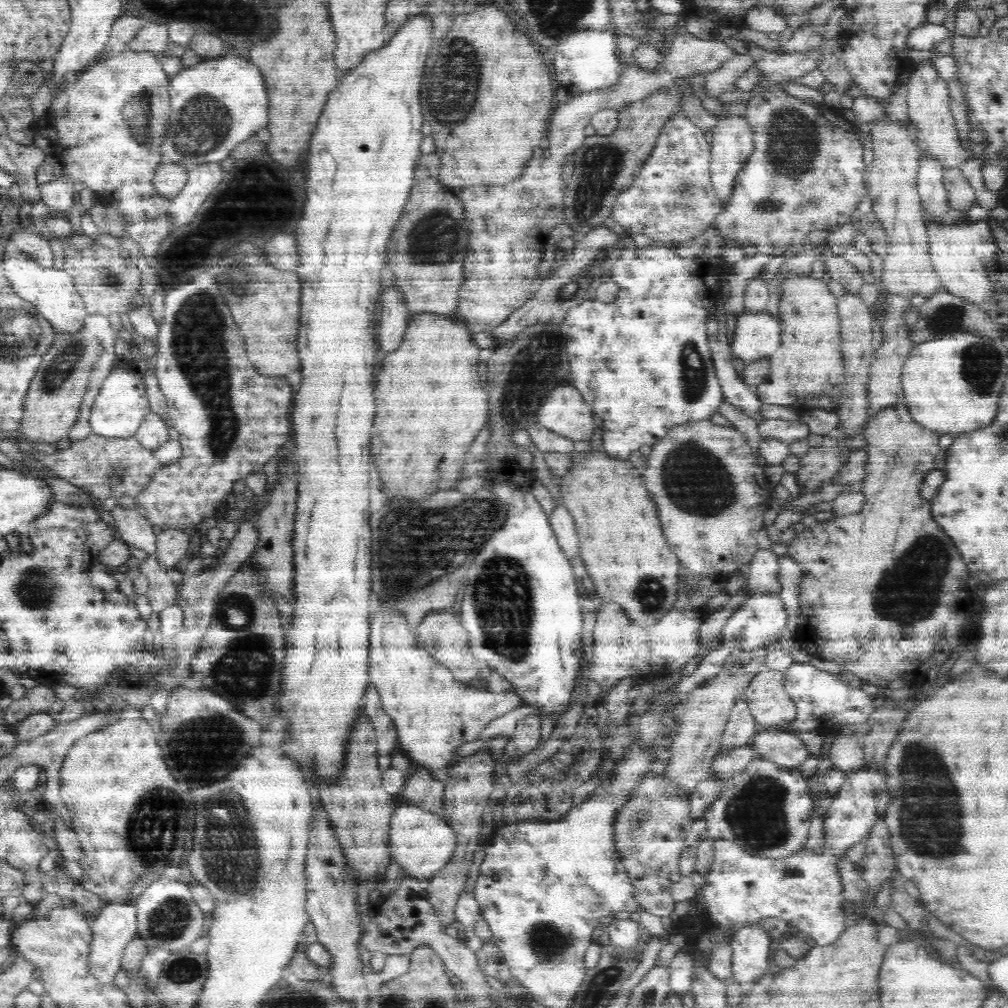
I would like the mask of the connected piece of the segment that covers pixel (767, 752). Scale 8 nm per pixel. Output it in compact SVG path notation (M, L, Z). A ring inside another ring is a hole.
M777 727L759 728L748 745L756 760L767 760L779 767L792 768L810 756L795 732Z

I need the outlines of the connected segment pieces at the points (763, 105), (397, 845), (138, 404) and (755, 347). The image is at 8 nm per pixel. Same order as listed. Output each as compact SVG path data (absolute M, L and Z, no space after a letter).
M764 90L762 93L756 95L747 101L746 121L750 125L750 129L754 134L754 152L748 158L748 163L740 172L738 180L736 180L736 188L734 188L734 196L726 204L726 208L719 212L714 219L712 226L715 229L714 234L724 242L724 245L738 244L738 245L751 245L757 248L759 253L766 255L779 256L790 248L795 253L801 253L806 250L806 243L809 232L812 230L828 230L833 231L841 226L850 223L850 216L856 210L858 204L867 193L867 181L864 178L868 175L868 167L864 162L864 136L860 136L859 128L853 121L848 121L842 116L840 109L834 110L832 106L825 106L824 104L810 105L806 104L803 100L790 96L784 90L774 90L772 92Z
M400 804L392 813L389 824L391 857L405 878L412 881L430 880L453 858L456 846L455 834L439 812L426 812Z
M133 360L134 365L129 365L124 370L110 372L102 384L102 390L96 397L90 409L88 420L89 434L105 438L122 438L132 436L140 424L142 415L149 409L149 402L144 389L144 383L140 376L134 373L134 366L141 366Z
M760 309L738 316L731 348L748 364L760 357L770 357L781 342L782 317L770 309Z

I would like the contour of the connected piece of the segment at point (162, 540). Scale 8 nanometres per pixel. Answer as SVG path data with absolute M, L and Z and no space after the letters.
M178 527L162 528L158 534L156 558L166 569L173 568L182 558L188 556L191 535Z

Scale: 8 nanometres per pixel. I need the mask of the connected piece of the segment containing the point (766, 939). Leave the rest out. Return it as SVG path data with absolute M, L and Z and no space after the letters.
M759 923L733 934L730 955L731 977L735 982L754 982L766 972L771 937Z

